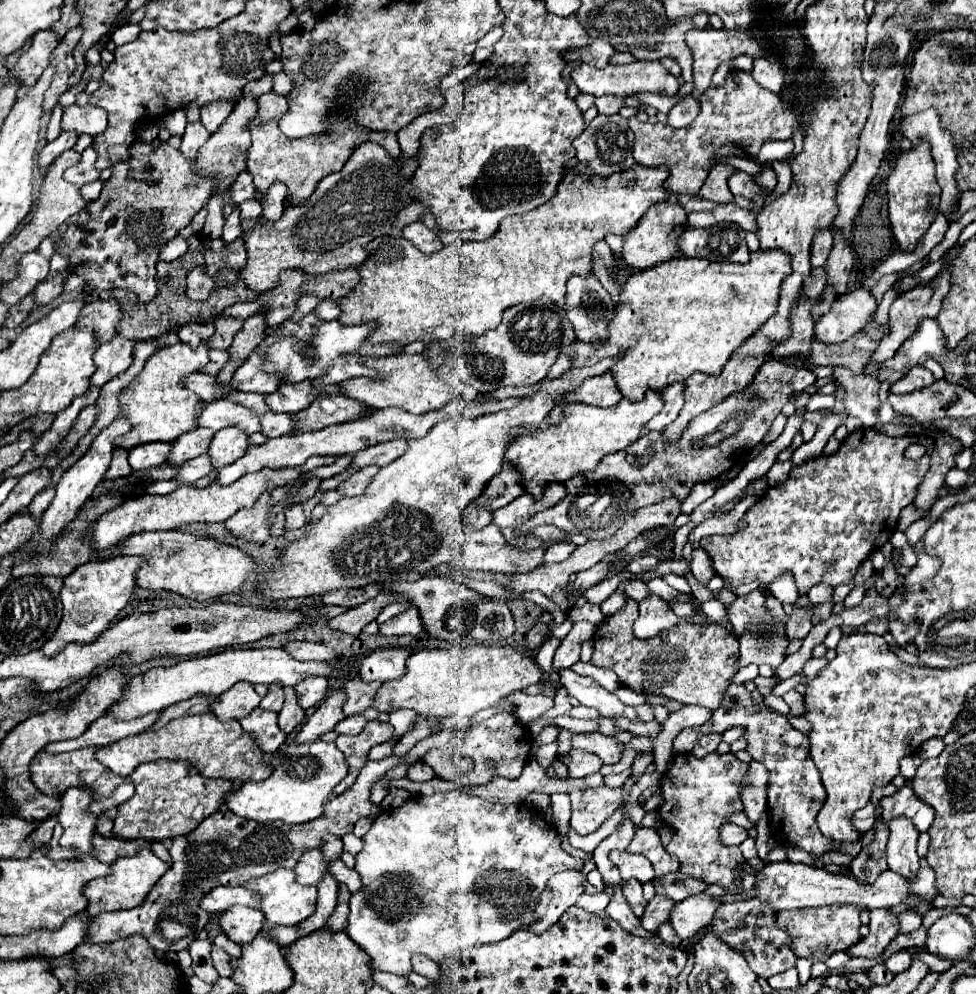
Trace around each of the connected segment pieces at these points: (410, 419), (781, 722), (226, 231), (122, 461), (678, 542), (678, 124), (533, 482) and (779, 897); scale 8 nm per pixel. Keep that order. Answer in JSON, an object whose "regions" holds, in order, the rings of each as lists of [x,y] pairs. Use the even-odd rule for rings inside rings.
{"regions":[[[[385,408],[385,410],[377,410],[371,418],[365,418],[365,420],[351,420],[351,422],[345,422],[345,424],[335,424],[335,426],[327,426],[323,430],[317,430],[317,432],[307,432],[307,434],[289,434],[289,436],[283,436],[283,438],[273,438],[273,440],[267,440],[265,444],[261,446],[247,446],[245,454],[235,460],[233,464],[225,466],[223,470],[219,470],[217,474],[217,482],[227,486],[235,480],[239,480],[243,474],[247,472],[257,472],[261,468],[285,468],[285,466],[301,466],[305,464],[305,460],[309,456],[315,456],[315,454],[355,454],[357,450],[363,450],[367,446],[375,446],[379,442],[385,442],[385,440],[393,440],[393,438],[423,438],[437,422],[441,422],[441,410],[435,410],[435,412],[427,412],[427,414],[409,414],[405,410],[399,410],[399,408]],[[393,426],[399,426],[401,432],[395,432],[395,430],[389,430]]],[[[731,684],[723,704],[713,712],[713,718],[697,728],[685,728],[673,742],[675,754],[689,754],[699,740],[699,734],[723,734],[729,728],[740,726],[747,728],[745,738],[749,740],[747,752],[763,762],[769,770],[769,818],[771,818],[771,834],[779,838],[785,846],[799,846],[813,856],[823,856],[825,852],[841,852],[855,858],[861,852],[861,840],[853,840],[847,844],[835,844],[831,838],[823,836],[817,828],[817,814],[825,802],[825,788],[821,784],[821,776],[817,766],[809,756],[809,738],[795,730],[787,716],[771,710],[765,704],[755,704],[751,692],[743,684]]],[[[235,208],[227,218],[225,218],[225,226],[223,226],[223,242],[233,242],[241,236],[241,218],[239,208]]],[[[115,448],[115,450],[113,450],[111,466],[109,466],[109,470],[105,472],[103,480],[119,480],[119,478],[125,478],[125,476],[129,476],[129,474],[133,474],[133,470],[131,470],[131,466],[129,466],[129,462],[127,462],[127,450]]],[[[690,521],[684,526],[682,526],[681,528],[679,528],[675,533],[675,536],[674,536],[675,545],[673,548],[673,551],[675,554],[675,560],[680,560],[682,558],[682,549],[684,545],[688,542],[687,539],[689,534],[695,527],[697,527],[697,525],[698,524]]],[[[685,96],[671,108],[667,122],[673,128],[685,128],[697,118],[697,114],[699,114],[699,100],[693,96]]],[[[647,392],[647,398],[641,402],[631,402],[623,398],[613,408],[599,408],[587,404],[567,404],[565,406],[565,420],[561,424],[549,426],[547,430],[533,430],[515,438],[509,448],[505,450],[505,460],[513,464],[521,474],[521,486],[527,494],[535,500],[541,498],[541,492],[551,482],[565,482],[575,474],[595,470],[597,462],[611,452],[619,452],[635,442],[645,424],[663,408],[663,400],[659,394]]],[[[921,858],[921,868],[915,878],[903,878],[897,872],[885,870],[879,874],[879,878],[873,884],[857,882],[853,876],[843,874],[829,874],[823,868],[813,868],[805,864],[793,864],[789,860],[765,864],[761,870],[753,872],[755,876],[755,898],[761,902],[767,902],[773,906],[775,912],[789,910],[789,908],[807,908],[807,906],[829,906],[829,904],[855,904],[867,910],[873,908],[891,908],[907,900],[909,896],[919,898],[935,898],[939,892],[935,888],[935,872],[927,864],[925,858]]]]}

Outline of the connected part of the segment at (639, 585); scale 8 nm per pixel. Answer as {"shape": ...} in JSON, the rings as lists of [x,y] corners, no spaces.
{"shape":[[[629,580],[629,582],[625,584],[625,594],[627,594],[629,598],[633,598],[635,602],[641,602],[641,600],[649,594],[649,588],[647,588],[641,580]]]}

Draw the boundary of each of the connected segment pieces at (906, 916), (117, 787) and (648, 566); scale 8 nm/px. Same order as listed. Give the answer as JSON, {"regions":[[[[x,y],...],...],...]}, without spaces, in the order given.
{"regions":[[[[905,911],[897,915],[899,933],[909,933],[922,925],[922,915],[913,911]]],[[[83,748],[83,750],[65,752],[65,754],[43,754],[43,752],[39,752],[31,760],[31,780],[47,796],[55,796],[55,794],[61,796],[65,790],[69,790],[73,786],[83,786],[83,788],[91,790],[91,794],[95,794],[95,800],[91,802],[89,812],[99,814],[99,812],[113,810],[121,802],[125,802],[133,796],[135,786],[133,786],[131,778],[121,778],[117,774],[111,774],[111,770],[107,770],[101,762],[97,762],[95,750],[97,748]]],[[[635,556],[633,562],[627,566],[629,572],[649,572],[649,570],[655,570],[655,566],[659,564],[659,560],[653,560],[651,556]]]]}

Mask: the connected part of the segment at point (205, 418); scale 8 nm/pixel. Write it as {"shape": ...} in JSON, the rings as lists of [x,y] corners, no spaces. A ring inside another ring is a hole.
{"shape":[[[227,400],[209,402],[205,406],[205,412],[199,414],[197,422],[199,422],[199,426],[211,428],[213,432],[227,428],[227,426],[235,426],[245,434],[259,432],[259,420],[255,418],[255,414],[251,414],[251,410],[247,410],[243,406],[235,406],[233,402],[227,402]]]}

